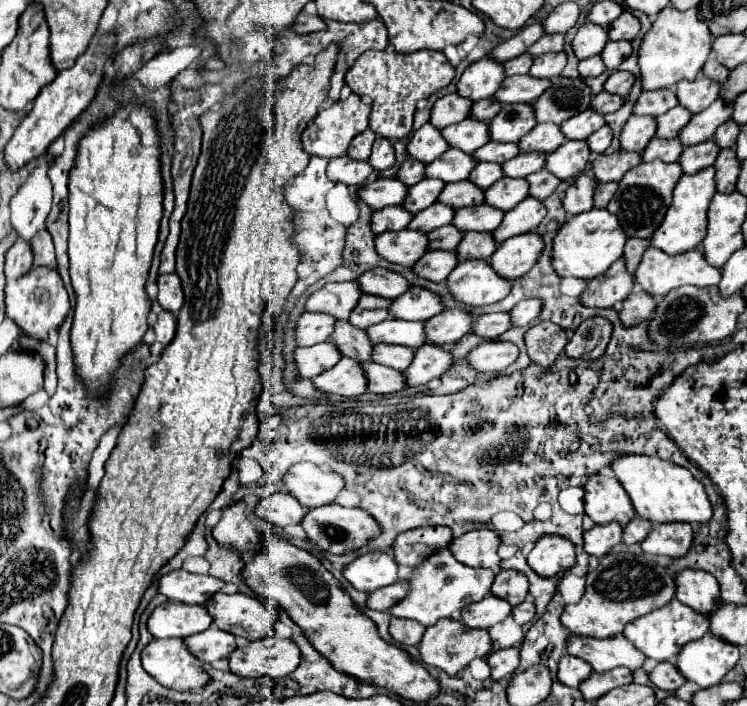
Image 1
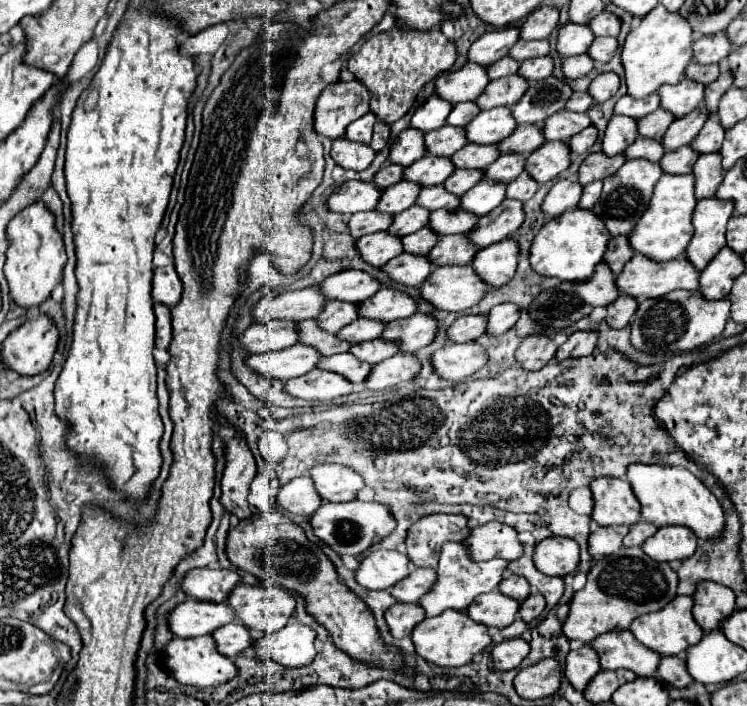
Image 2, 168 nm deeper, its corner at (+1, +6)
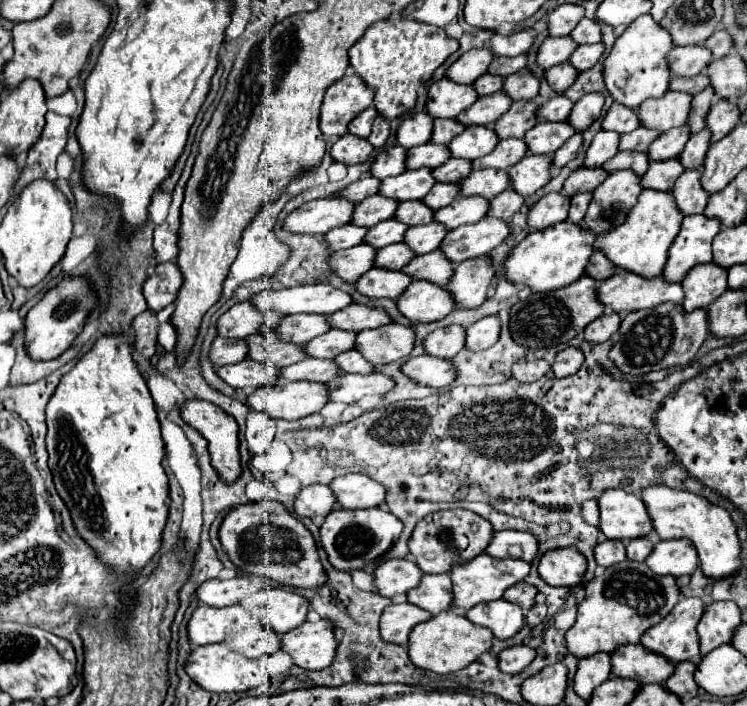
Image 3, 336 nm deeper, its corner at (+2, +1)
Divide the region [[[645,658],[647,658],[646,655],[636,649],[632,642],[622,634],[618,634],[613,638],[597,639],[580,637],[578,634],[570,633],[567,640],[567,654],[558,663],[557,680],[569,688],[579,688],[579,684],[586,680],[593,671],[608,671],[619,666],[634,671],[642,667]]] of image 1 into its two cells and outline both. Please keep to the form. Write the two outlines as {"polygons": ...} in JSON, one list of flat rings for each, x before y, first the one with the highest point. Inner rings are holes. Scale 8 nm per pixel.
{"polygons":[[[570,633,567,653,588,662,595,672,613,670,619,666,634,671,641,668,647,658,622,634,597,639]],[[567,653,559,660,557,671,557,680,564,684,564,686,579,688,579,684,590,676,593,668,588,662]]]}

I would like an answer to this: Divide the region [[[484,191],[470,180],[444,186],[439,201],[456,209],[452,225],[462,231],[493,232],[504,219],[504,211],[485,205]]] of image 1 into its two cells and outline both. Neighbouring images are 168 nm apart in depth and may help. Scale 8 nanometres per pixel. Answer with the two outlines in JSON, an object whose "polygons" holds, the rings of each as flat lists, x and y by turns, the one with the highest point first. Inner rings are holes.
{"polygons":[[[470,180,451,182,444,186,439,201,444,205,452,206,452,209,460,209,468,206,477,206,485,203,484,191]],[[485,205,468,206,456,209,452,225,462,231,493,232,504,219,504,211]]]}

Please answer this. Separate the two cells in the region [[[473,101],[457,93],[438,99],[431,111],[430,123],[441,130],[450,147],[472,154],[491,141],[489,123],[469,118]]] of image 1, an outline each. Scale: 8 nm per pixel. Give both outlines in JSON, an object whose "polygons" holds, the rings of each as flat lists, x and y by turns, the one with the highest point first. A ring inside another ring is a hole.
{"polygons":[[[457,93,446,94,434,103,429,121,437,129,443,130,445,127,466,120,472,105,473,101,469,101,469,98,460,97]],[[469,117,458,124,443,128,441,134,450,147,468,154,476,152,478,148,491,141,489,123,475,121]]]}

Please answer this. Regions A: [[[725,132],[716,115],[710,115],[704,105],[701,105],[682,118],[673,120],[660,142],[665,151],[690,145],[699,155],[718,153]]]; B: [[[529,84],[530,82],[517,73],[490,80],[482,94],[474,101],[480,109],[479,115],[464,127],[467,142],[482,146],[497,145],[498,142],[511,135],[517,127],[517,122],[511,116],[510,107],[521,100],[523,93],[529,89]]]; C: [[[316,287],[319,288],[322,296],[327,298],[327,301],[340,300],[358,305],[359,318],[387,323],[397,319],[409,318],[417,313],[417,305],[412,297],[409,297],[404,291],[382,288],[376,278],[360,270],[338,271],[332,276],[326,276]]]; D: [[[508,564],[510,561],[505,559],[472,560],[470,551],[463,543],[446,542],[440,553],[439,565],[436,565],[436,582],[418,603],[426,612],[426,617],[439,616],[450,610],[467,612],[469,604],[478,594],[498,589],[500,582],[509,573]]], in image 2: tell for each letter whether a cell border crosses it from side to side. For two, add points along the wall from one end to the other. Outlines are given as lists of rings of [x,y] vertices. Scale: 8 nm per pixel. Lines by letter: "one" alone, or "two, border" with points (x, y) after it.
A: two, border (710, 115), (690, 142), (690, 145)
B: two, border (509, 107), (498, 106), (480, 111)
C: two, border (381, 288), (369, 298), (357, 304)
D: one

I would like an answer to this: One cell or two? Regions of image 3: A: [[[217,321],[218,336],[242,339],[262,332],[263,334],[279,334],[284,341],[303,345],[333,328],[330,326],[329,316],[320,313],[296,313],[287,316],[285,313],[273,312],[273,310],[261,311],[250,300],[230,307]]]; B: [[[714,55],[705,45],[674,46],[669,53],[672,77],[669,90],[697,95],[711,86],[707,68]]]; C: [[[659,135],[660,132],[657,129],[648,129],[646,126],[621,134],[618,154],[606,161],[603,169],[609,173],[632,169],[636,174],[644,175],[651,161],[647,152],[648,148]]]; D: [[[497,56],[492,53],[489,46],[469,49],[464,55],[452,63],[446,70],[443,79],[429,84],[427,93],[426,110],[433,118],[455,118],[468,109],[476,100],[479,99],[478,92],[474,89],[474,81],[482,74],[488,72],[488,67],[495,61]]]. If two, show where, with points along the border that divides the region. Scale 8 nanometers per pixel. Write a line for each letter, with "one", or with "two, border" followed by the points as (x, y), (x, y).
A: two, border (287, 316), (275, 326), (264, 325), (259, 331)
B: two, border (706, 72), (698, 72), (692, 76), (674, 75)
C: two, border (619, 150), (628, 149), (646, 152)
D: two, border (446, 76), (458, 83), (472, 84)

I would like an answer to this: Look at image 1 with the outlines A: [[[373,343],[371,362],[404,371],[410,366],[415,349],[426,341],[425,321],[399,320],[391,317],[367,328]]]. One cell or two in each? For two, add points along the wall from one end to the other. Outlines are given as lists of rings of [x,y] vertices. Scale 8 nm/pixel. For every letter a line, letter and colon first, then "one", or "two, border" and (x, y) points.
A: two, border (373, 345), (379, 342), (399, 343), (414, 349)

